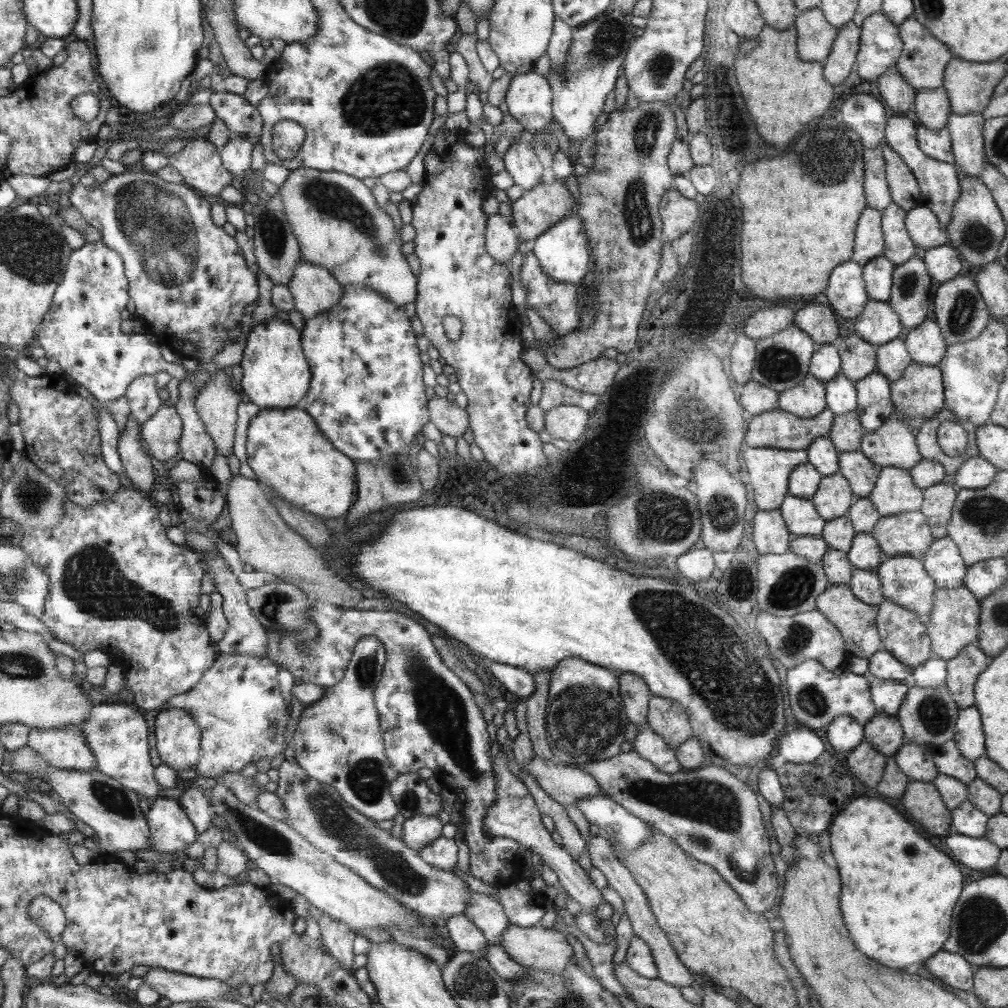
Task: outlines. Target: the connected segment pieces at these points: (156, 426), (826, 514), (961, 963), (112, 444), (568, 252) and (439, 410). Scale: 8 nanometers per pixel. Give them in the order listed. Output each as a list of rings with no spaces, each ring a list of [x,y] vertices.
[[[163,404],[141,426],[142,439],[156,466],[178,456],[184,424],[174,406]]]
[[[839,472],[824,476],[820,489],[811,499],[816,504],[818,514],[828,521],[844,517],[852,508],[856,496],[853,495],[849,479]]]
[[[942,950],[942,954],[934,954],[934,958],[929,960],[930,962],[926,962],[926,968],[932,975],[954,986],[954,989],[970,990],[975,985],[975,967],[972,963],[968,964],[968,959],[964,956]]]
[[[104,240],[88,243],[74,251],[53,309],[44,318],[37,334],[45,357],[56,358],[63,375],[75,385],[85,386],[99,401],[97,411],[102,425],[104,457],[110,468],[122,475],[125,474],[121,456],[122,432],[110,405],[125,396],[130,384],[141,376],[152,376],[164,370],[172,378],[183,381],[189,375],[178,360],[167,362],[160,354],[160,345],[152,344],[147,336],[144,336],[144,344],[122,344],[122,338],[130,338],[122,334],[122,310],[129,299],[129,279],[122,255]]]
[[[576,212],[564,217],[552,229],[534,240],[531,246],[545,273],[555,281],[577,285],[590,268],[592,254],[588,252],[588,236],[585,234],[581,218]]]
[[[435,397],[428,404],[430,422],[436,425],[442,435],[458,440],[470,428],[467,412],[460,408],[451,397]]]

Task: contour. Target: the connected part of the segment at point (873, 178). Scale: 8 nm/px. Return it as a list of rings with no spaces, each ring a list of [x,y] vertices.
[[[878,146],[872,150],[868,148],[865,150],[865,171],[866,180],[864,187],[866,191],[868,208],[884,212],[888,205],[893,204],[893,197],[892,191],[889,189],[888,174],[886,172],[886,161],[881,146]]]

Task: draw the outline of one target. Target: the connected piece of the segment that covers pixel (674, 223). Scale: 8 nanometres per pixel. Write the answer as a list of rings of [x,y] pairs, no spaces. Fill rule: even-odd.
[[[670,190],[661,200],[660,213],[665,221],[665,234],[667,243],[672,244],[690,230],[692,224],[698,222],[702,206],[690,200],[679,190]]]

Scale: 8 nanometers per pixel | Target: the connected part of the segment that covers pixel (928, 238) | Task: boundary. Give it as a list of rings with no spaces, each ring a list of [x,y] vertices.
[[[919,204],[916,208],[907,211],[905,226],[914,243],[928,250],[948,242],[949,234],[941,226],[940,220],[930,207]]]

